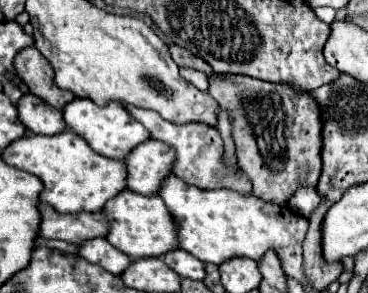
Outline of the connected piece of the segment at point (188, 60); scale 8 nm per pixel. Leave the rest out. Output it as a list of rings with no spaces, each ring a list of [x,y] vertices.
[[[170,46],[170,54],[172,54],[174,62],[176,62],[180,68],[196,68],[196,70],[200,70],[200,72],[208,74],[208,76],[212,74],[210,64],[206,64],[202,58],[198,58],[198,56],[190,54],[190,52],[188,52],[188,50],[184,50],[184,48]]]

